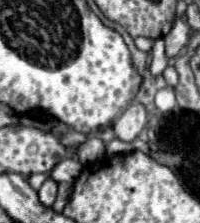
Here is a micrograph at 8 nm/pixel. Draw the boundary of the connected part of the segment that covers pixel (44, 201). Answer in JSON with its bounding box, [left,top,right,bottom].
[37,179,57,207]

